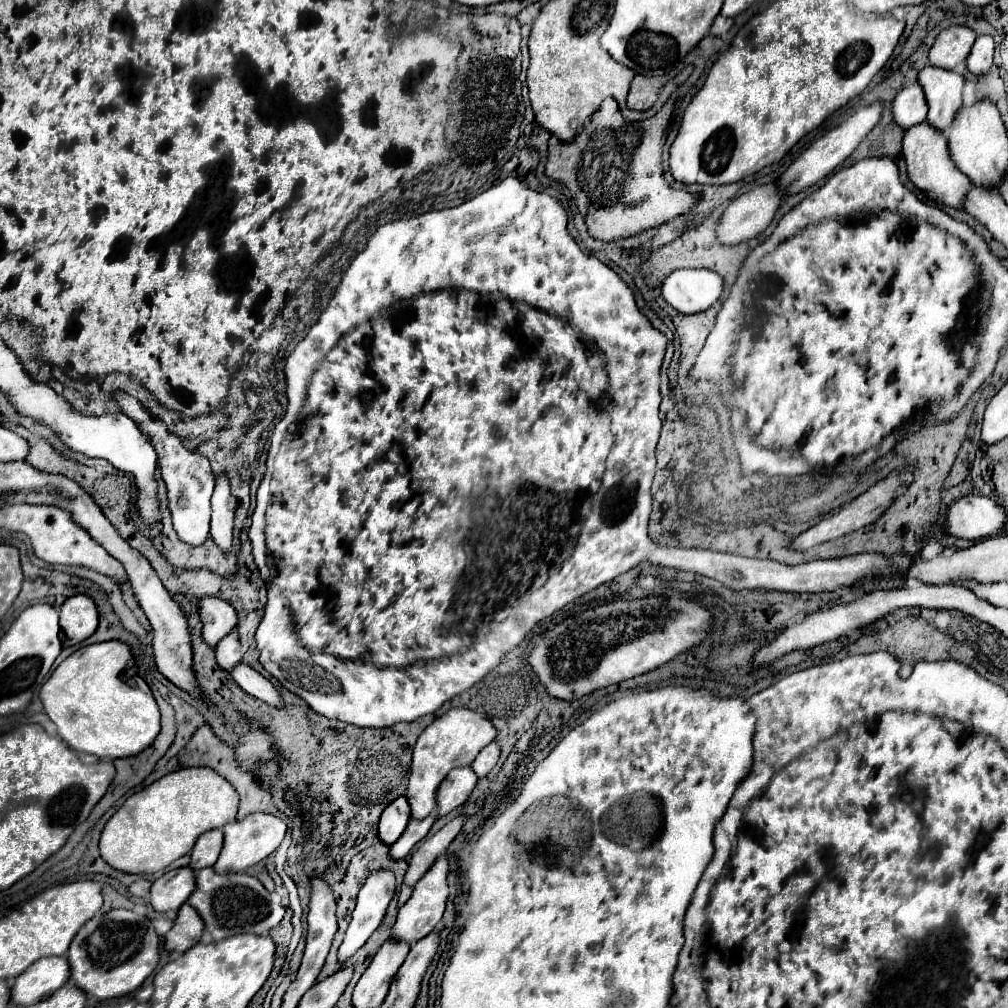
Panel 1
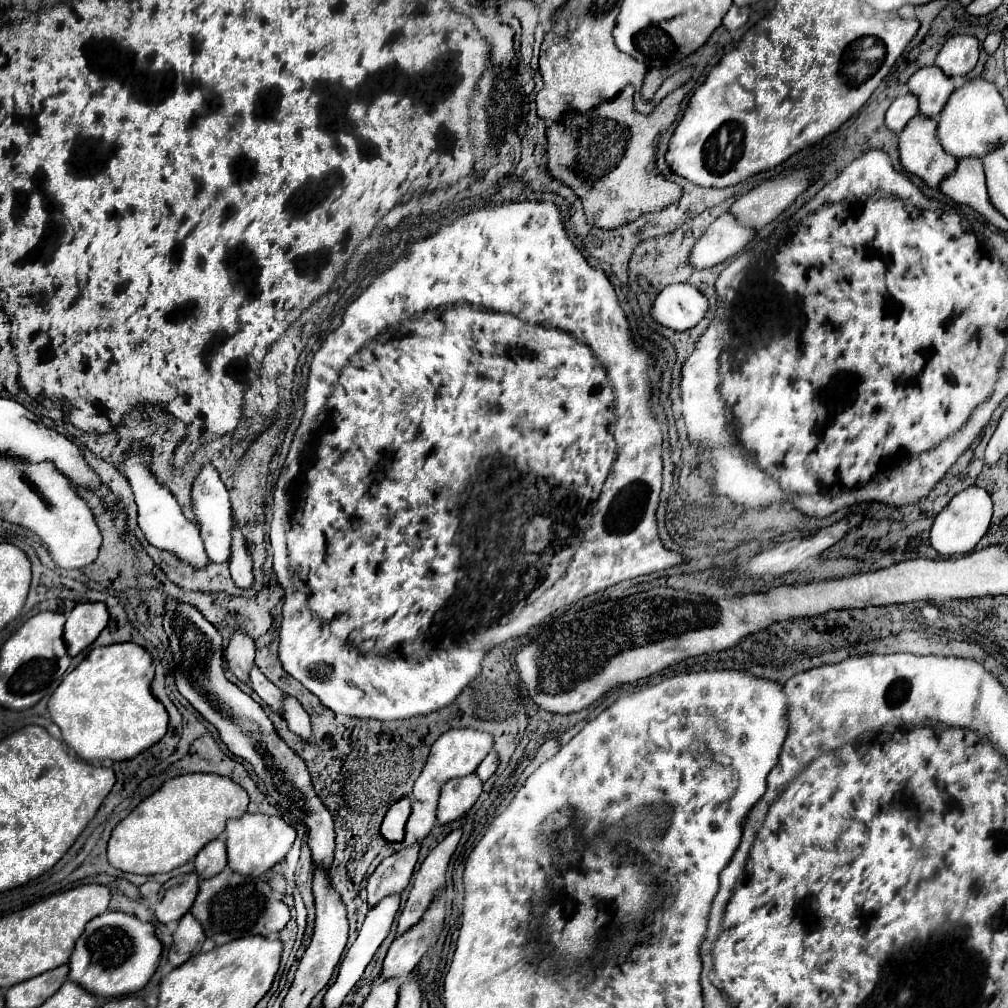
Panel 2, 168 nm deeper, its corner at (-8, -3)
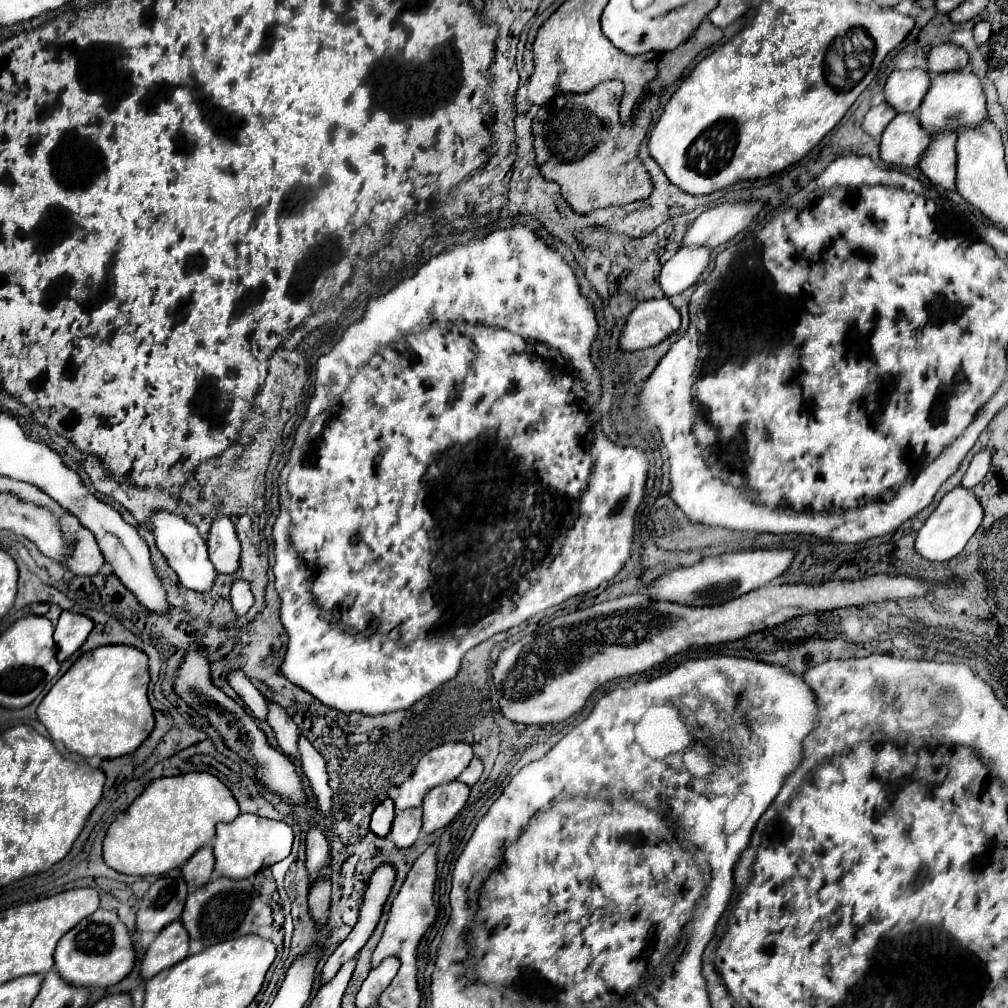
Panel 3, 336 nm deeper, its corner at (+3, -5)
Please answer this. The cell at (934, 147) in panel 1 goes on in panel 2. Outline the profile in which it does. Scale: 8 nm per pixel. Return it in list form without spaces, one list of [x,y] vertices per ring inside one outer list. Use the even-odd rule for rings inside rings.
[[[917,114],[899,134],[899,162],[901,166],[923,178],[929,186],[939,182],[955,168],[955,158],[939,146],[937,122]]]

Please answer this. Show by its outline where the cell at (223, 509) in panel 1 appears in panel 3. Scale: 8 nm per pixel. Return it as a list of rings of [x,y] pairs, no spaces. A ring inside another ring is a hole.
[[[236,578],[236,580],[232,582],[232,588],[230,588],[230,602],[232,602],[232,608],[234,608],[236,614],[248,612],[248,608],[254,604],[252,592],[250,592],[250,584],[246,584],[246,580]]]

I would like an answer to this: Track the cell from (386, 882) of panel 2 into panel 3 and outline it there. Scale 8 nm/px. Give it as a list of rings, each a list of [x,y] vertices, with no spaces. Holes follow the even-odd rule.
[[[380,864],[368,878],[366,884],[366,892],[360,904],[360,914],[358,914],[358,922],[354,926],[354,930],[348,934],[348,938],[336,948],[336,952],[328,958],[328,962],[322,968],[322,982],[330,980],[340,966],[350,960],[370,938],[370,934],[374,932],[380,914],[382,914],[382,906],[392,890],[392,884],[396,880],[396,868],[390,864]]]

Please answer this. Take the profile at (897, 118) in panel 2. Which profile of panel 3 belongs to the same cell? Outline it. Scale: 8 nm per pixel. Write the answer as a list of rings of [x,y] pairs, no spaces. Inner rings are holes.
[[[882,102],[882,104],[878,104],[878,106],[872,106],[872,108],[868,110],[866,118],[864,118],[862,128],[864,128],[872,138],[880,138],[882,132],[884,132],[884,128],[892,122],[892,118],[894,118],[896,114],[898,114],[898,112],[896,112],[890,104],[886,104],[886,102]]]

